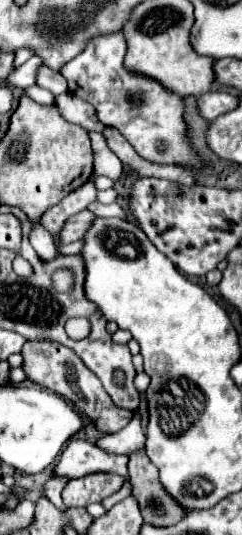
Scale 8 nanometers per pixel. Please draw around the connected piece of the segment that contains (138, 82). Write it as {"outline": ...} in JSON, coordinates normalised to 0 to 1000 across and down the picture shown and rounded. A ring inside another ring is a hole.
{"outline":[[[508,58],[376,73],[360,80],[360,92],[252,129],[252,140],[285,151],[285,174],[368,189],[393,200],[409,226],[500,245],[500,252],[591,297],[682,308],[847,316],[855,297],[789,275],[773,252],[773,230],[756,222],[756,181],[690,170],[665,155],[640,155],[640,148],[607,148],[607,140],[541,140],[541,133],[508,125],[517,95],[525,84],[508,73]],[[649,264],[690,267],[682,286],[649,286]]]}

